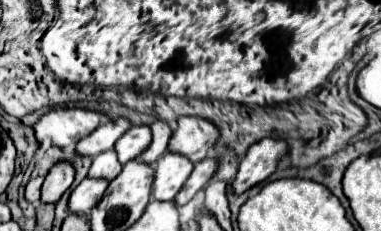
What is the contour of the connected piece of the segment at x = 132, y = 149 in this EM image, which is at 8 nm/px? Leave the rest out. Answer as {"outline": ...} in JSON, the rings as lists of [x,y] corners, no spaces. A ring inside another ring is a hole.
{"outline":[[[131,126],[117,142],[115,142],[115,152],[121,164],[137,158],[145,148],[147,142],[151,142],[151,132],[149,126]]]}

